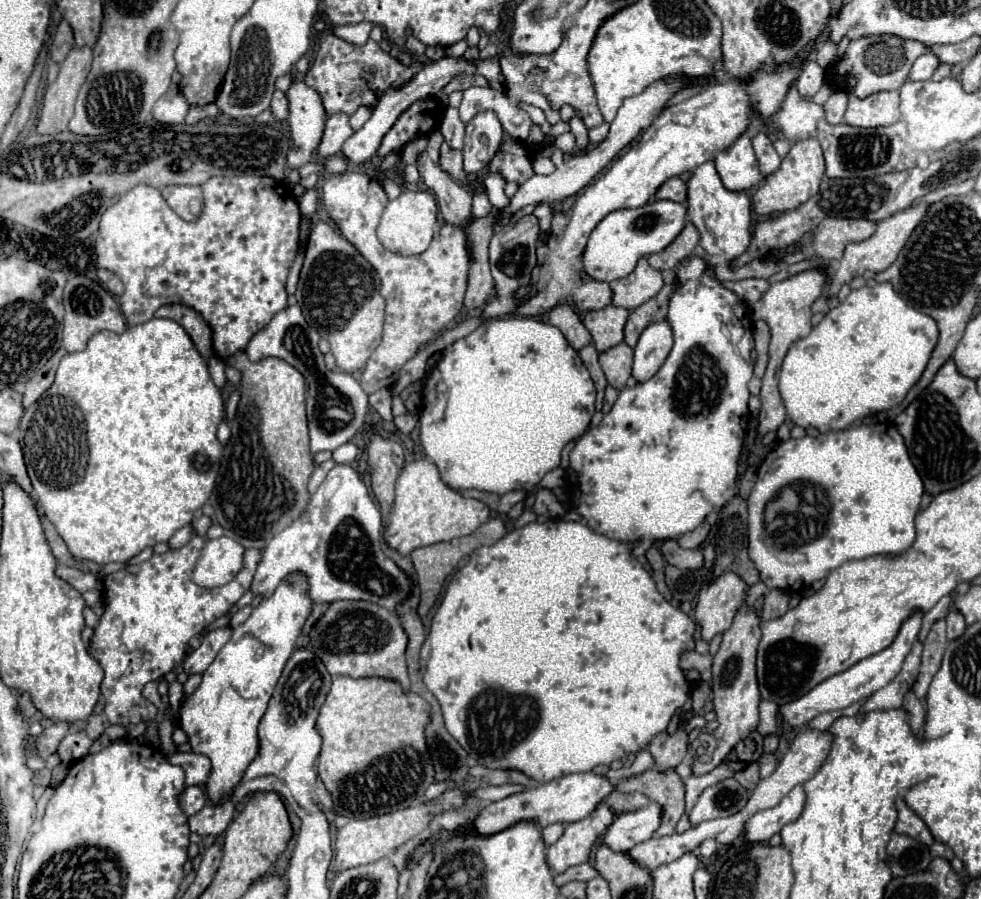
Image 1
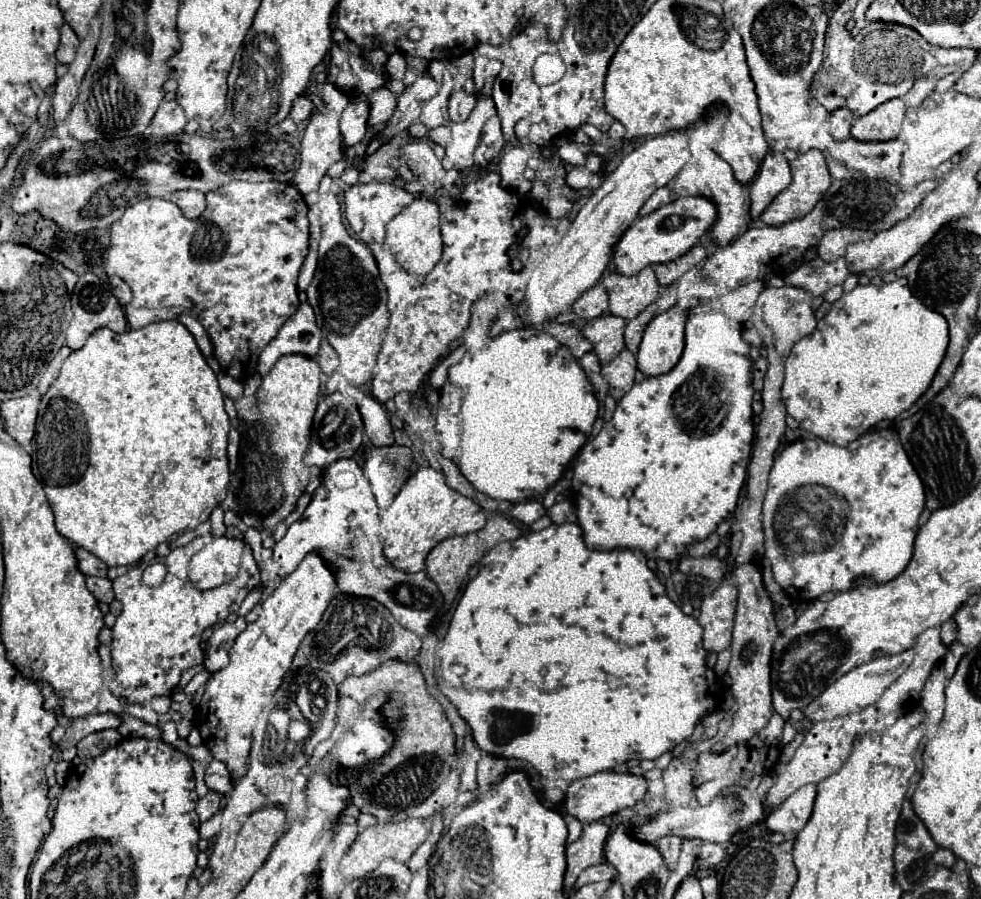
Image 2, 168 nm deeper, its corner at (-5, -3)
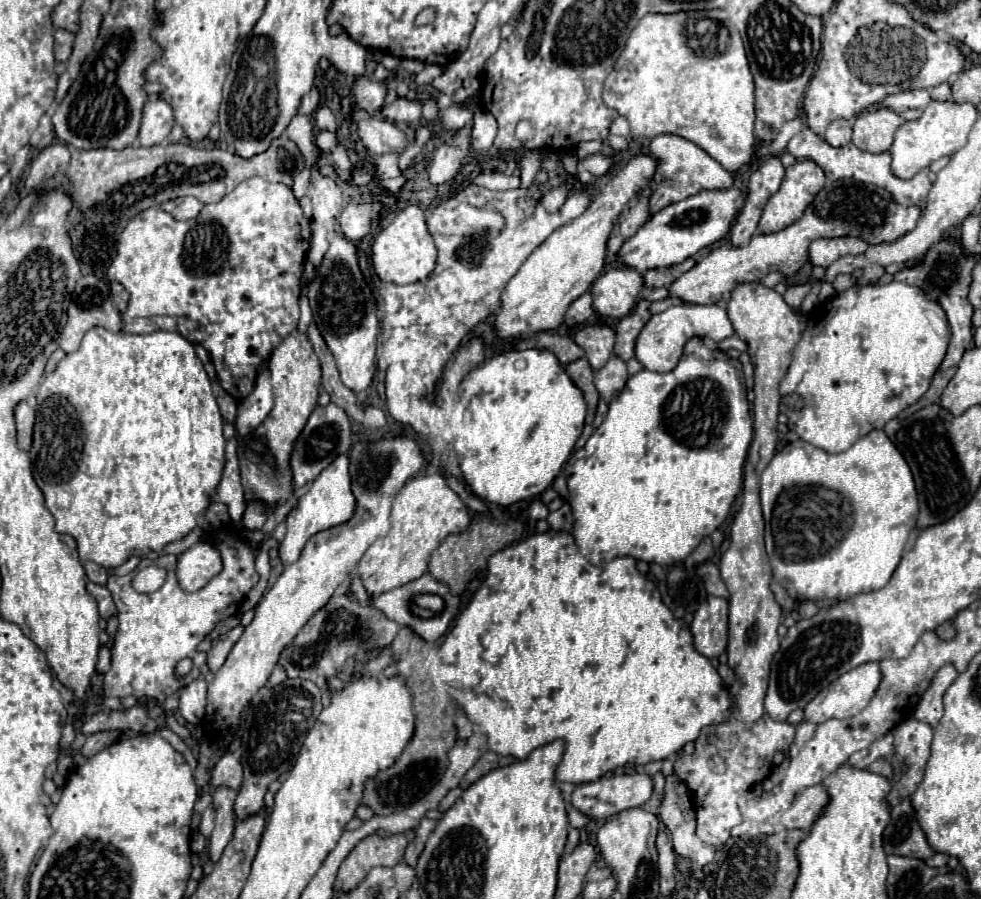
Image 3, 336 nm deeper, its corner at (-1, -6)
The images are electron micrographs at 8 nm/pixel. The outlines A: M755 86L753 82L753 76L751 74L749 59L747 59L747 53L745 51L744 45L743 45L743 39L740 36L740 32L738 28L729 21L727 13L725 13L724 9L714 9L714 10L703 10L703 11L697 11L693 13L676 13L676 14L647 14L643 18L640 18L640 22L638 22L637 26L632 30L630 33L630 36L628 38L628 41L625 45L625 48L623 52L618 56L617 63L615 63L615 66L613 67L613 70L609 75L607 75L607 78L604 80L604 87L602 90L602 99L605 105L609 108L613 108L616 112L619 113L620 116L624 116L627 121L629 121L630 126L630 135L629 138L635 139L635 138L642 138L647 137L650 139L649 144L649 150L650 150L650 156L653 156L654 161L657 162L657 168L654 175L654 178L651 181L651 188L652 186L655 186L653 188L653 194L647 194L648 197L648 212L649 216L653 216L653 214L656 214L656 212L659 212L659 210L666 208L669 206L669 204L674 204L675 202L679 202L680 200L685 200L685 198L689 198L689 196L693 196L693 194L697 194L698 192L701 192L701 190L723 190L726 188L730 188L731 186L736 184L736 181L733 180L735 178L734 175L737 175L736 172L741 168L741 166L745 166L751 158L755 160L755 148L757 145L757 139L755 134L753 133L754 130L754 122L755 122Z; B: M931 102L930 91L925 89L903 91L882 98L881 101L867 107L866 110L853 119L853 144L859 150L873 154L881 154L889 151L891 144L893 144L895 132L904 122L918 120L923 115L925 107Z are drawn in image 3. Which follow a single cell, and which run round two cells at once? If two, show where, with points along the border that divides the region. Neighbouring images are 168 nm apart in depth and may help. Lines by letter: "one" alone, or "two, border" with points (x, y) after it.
A: two, border (650, 139), (659, 133), (674, 133), (685, 137), (704, 149), (733, 175)
B: two, border (865, 110), (888, 107), (905, 121)

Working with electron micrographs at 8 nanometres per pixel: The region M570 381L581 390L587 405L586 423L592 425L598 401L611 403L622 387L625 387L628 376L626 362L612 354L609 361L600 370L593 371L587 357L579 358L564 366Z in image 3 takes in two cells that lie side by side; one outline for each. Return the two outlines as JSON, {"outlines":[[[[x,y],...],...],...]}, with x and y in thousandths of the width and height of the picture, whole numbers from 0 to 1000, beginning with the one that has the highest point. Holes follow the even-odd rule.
{"outlines":[[[[624,394],[621,402],[604,416],[604,427],[614,446],[623,448],[634,430],[637,430],[640,418],[638,403]]],[[[598,397],[590,398],[590,400],[576,406],[575,409],[576,415],[580,417],[581,424],[584,424],[584,427],[594,438],[594,444],[598,451],[597,471],[603,473],[610,446],[613,445],[604,427],[606,413],[600,407]]]]}

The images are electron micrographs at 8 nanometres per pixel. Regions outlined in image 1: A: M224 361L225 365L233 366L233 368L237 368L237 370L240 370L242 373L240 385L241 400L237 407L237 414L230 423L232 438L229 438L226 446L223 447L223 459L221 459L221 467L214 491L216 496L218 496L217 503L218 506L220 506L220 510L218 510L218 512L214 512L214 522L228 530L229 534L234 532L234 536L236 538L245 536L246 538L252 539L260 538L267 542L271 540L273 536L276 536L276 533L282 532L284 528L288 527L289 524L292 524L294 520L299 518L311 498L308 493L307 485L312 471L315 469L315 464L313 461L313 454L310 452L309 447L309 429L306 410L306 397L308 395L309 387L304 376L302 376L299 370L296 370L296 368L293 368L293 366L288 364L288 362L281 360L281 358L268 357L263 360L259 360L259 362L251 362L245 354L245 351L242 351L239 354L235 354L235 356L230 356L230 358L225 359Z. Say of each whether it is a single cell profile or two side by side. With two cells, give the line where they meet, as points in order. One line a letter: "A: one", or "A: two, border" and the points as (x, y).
A: one

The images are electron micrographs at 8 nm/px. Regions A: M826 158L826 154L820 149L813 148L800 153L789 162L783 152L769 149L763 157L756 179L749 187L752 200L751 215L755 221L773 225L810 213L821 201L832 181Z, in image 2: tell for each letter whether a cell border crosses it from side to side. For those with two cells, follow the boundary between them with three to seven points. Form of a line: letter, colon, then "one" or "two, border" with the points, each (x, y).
A: two, border (790, 162), (790, 183), (755, 217)

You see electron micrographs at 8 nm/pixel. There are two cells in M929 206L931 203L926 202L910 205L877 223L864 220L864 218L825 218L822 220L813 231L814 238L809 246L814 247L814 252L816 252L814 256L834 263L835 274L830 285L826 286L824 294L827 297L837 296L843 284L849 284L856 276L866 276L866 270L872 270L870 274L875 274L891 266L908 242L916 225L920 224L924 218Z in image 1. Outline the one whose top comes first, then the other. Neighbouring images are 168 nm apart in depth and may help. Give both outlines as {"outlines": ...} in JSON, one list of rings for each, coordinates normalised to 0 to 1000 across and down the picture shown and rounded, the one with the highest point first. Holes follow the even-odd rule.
{"outlines":[[[[944,225],[925,229],[918,236],[913,236],[906,242],[894,247],[893,256],[883,267],[863,271],[863,276],[860,276],[858,288],[850,294],[851,305],[846,317],[842,318],[840,327],[843,330],[853,329],[859,316],[865,316],[873,307],[883,307],[883,300],[889,300],[887,305],[892,305],[900,303],[905,296],[908,296],[913,290],[915,281],[919,279],[919,276],[926,269],[927,263],[932,258],[934,250],[938,249],[942,242],[947,229],[949,229],[949,226]]],[[[841,242],[829,257],[830,265],[825,274],[826,276],[830,275],[830,280],[832,280],[830,285],[845,289],[851,294],[858,288],[860,276],[863,276],[863,271],[883,267],[889,263],[893,254],[894,248],[888,247],[888,245],[881,245],[881,242]]]]}

